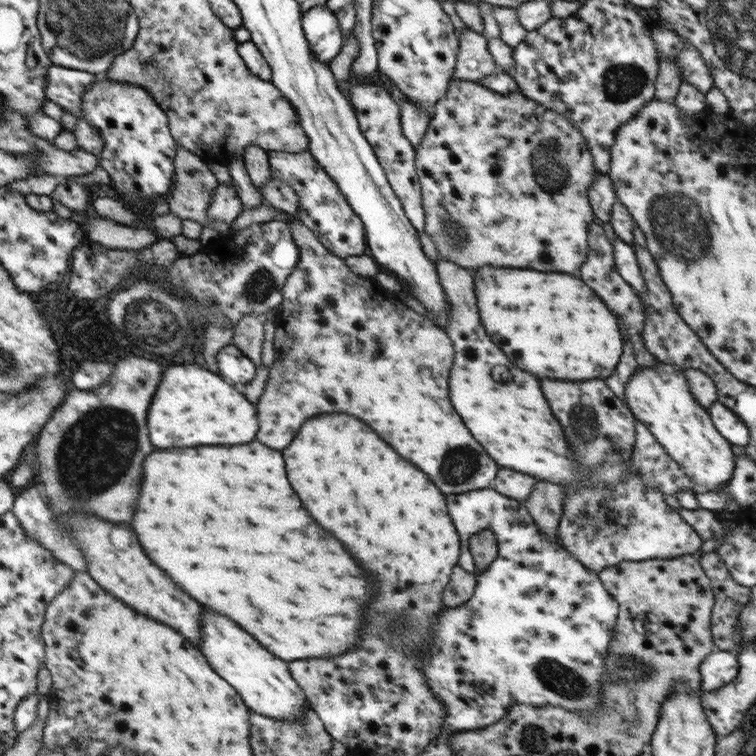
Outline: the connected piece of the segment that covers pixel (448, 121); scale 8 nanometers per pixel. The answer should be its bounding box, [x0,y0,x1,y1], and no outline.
[417,79,600,274]

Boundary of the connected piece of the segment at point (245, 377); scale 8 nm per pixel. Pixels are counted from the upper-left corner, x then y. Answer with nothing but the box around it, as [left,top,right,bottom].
[216,343,257,386]

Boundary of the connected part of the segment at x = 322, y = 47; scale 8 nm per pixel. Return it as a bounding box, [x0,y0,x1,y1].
[304,6,345,64]

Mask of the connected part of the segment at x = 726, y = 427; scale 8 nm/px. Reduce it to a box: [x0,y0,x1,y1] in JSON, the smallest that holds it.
[708,400,752,447]

